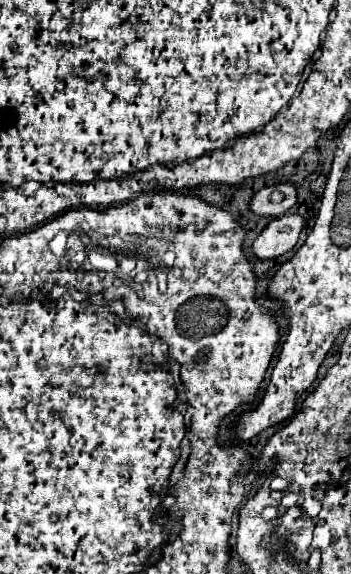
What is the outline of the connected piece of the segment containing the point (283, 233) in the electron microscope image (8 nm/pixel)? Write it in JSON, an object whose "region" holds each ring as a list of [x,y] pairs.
{"region":[[[285,214],[285,216],[273,218],[269,226],[253,242],[253,252],[261,260],[287,254],[289,250],[295,248],[303,226],[305,222],[299,214]]]}

